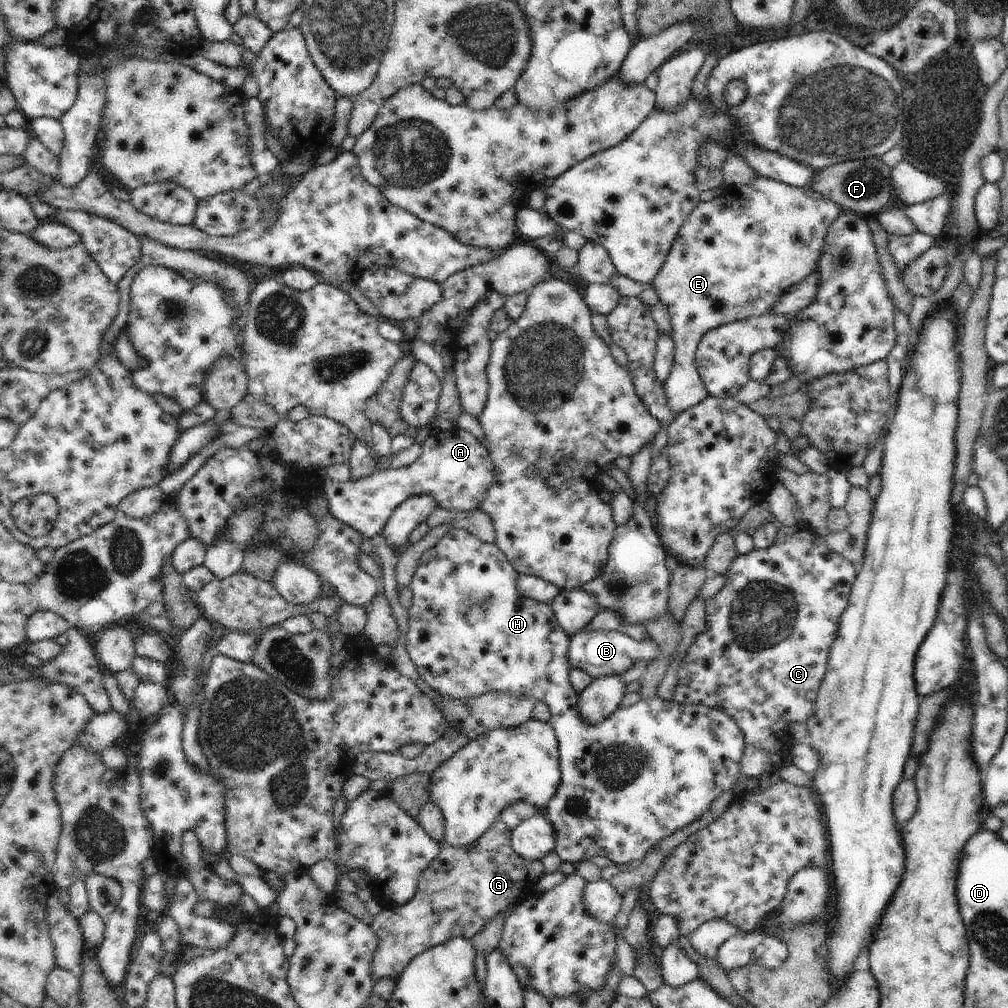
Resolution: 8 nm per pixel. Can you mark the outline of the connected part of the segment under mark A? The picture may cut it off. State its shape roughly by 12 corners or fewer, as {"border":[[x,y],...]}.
{"border":[[432,430],[414,464],[340,483],[329,511],[370,539],[411,496],[475,511],[497,479],[471,432]]}

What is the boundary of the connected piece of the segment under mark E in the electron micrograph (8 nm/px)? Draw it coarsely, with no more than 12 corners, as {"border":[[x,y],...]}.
{"border":[[760,176],[700,201],[652,284],[677,417],[720,325],[818,272],[837,204]]}

